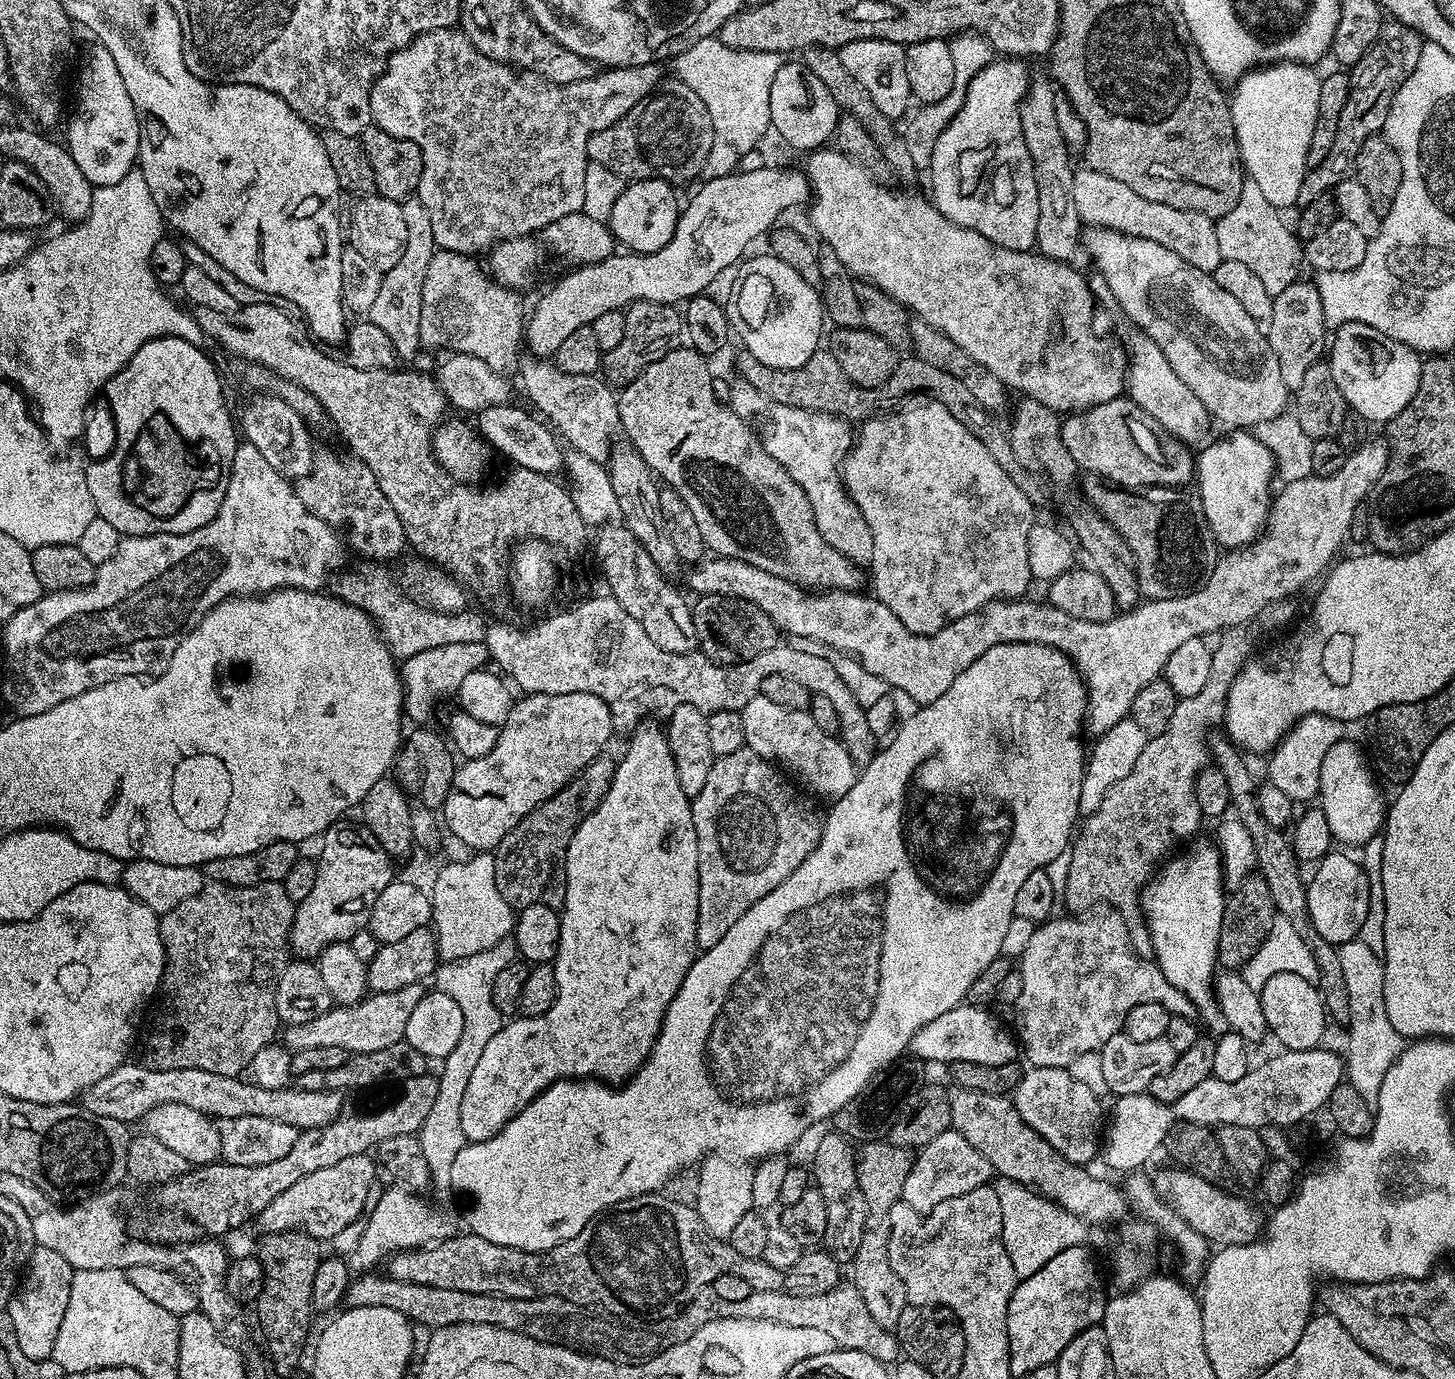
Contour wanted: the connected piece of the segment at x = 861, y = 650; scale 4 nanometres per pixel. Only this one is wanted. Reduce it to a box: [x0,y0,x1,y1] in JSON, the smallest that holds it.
[688,438,1387,737]

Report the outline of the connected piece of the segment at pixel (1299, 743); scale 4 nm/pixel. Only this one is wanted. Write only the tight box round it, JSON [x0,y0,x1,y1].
[1267,714,1345,802]

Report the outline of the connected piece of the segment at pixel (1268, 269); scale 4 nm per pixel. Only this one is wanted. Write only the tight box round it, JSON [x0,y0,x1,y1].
[1216,179,1302,297]

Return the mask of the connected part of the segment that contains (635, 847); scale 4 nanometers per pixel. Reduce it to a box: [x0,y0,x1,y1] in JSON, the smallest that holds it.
[458,722,698,1144]

